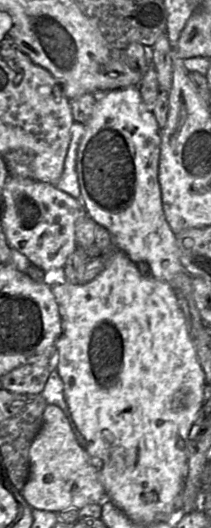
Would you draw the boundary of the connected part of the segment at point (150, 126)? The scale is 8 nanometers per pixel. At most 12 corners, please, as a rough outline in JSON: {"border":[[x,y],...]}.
{"border":[[138,86],[98,95],[79,144],[83,207],[113,249],[183,270]]}

